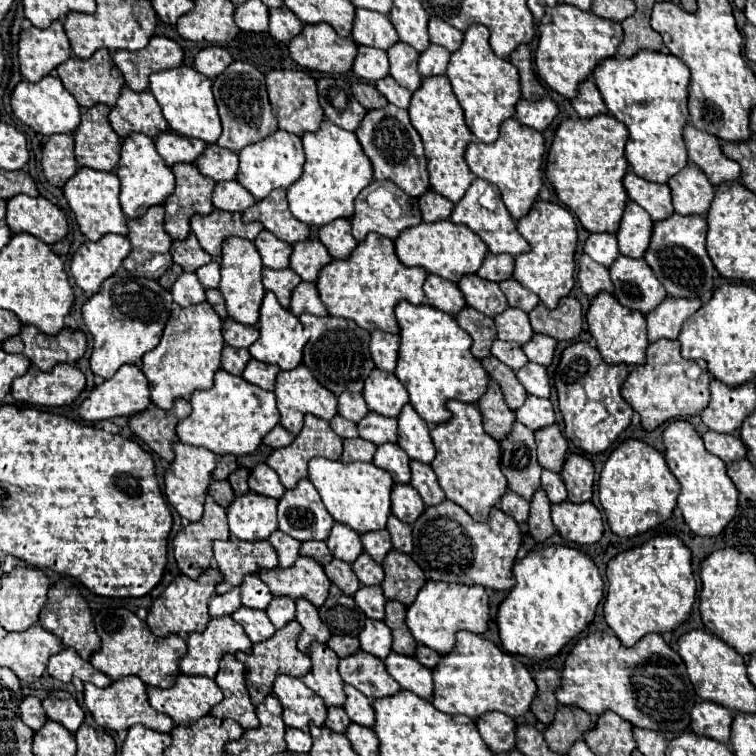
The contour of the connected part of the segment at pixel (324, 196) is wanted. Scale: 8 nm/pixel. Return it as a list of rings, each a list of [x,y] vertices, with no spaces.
[[[324,120],[316,132],[306,132],[302,136],[302,146],[306,152],[304,172],[300,180],[286,190],[290,212],[298,220],[314,226],[324,226],[336,218],[350,218],[354,212],[354,198],[372,182],[372,164],[362,152],[356,134]]]

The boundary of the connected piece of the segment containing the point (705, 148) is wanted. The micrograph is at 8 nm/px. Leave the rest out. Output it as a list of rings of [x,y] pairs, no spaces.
[[[686,124],[684,144],[688,150],[688,160],[694,162],[714,186],[726,180],[738,180],[740,166],[722,154],[720,140],[716,136],[700,132],[692,124]]]

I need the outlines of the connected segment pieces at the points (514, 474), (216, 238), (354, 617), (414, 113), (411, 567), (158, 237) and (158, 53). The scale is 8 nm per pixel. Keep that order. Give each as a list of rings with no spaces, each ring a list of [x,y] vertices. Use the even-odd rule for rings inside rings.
[[[512,424],[512,434],[500,440],[502,472],[508,480],[508,488],[530,500],[540,486],[540,464],[536,458],[534,432],[524,424]]]
[[[212,210],[208,216],[192,216],[190,228],[196,234],[200,246],[214,258],[220,256],[220,244],[226,236],[238,236],[246,240],[254,240],[264,228],[260,222],[250,222],[248,226],[242,222],[240,214]]]
[[[334,584],[330,586],[328,600],[318,608],[318,612],[332,634],[356,636],[364,628],[364,612],[360,612],[352,596],[346,596]]]
[[[446,76],[424,78],[420,88],[412,94],[408,112],[410,112],[412,126],[418,130],[420,138],[424,142],[430,188],[456,204],[468,190],[470,182],[474,180],[474,174],[468,170],[468,166],[464,162],[464,150],[466,150],[468,142],[472,140],[472,132],[466,126],[464,112],[450,88],[450,80]]]
[[[390,550],[382,562],[384,582],[380,584],[388,600],[398,600],[410,606],[426,582],[422,568],[410,558],[410,554]]]
[[[164,206],[148,208],[148,212],[136,220],[128,220],[128,240],[132,244],[132,252],[124,260],[124,268],[130,270],[135,276],[151,277],[163,267],[170,267],[170,244],[172,238],[164,230]]]
[[[152,36],[142,50],[114,50],[112,60],[122,72],[126,86],[134,92],[142,92],[148,88],[148,76],[152,72],[178,68],[182,64],[182,48],[170,38]]]

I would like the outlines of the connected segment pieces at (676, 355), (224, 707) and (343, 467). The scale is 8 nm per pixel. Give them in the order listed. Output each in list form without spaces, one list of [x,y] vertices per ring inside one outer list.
[[[656,340],[648,346],[646,362],[632,366],[622,384],[624,400],[640,414],[644,430],[654,430],[666,420],[686,418],[706,408],[710,400],[710,372],[704,360],[686,360],[680,354],[678,340]]]
[[[232,654],[220,658],[220,670],[216,674],[216,684],[224,692],[224,700],[212,708],[212,716],[232,718],[242,728],[256,728],[256,708],[250,702],[246,684],[244,684],[244,664],[238,662]]]
[[[312,458],[308,462],[308,478],[316,486],[326,510],[334,520],[348,524],[358,534],[386,528],[390,516],[390,492],[394,486],[392,476],[372,462],[334,462],[328,458]]]

